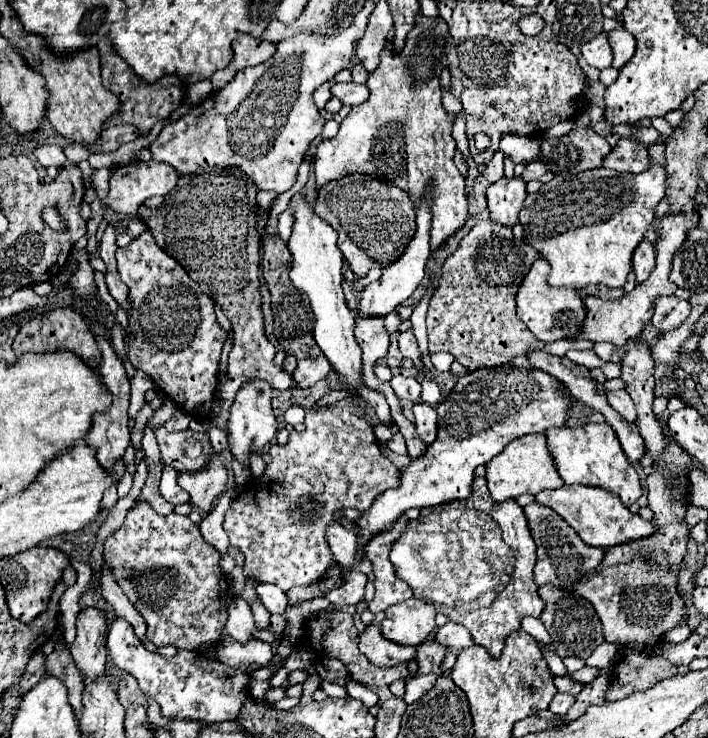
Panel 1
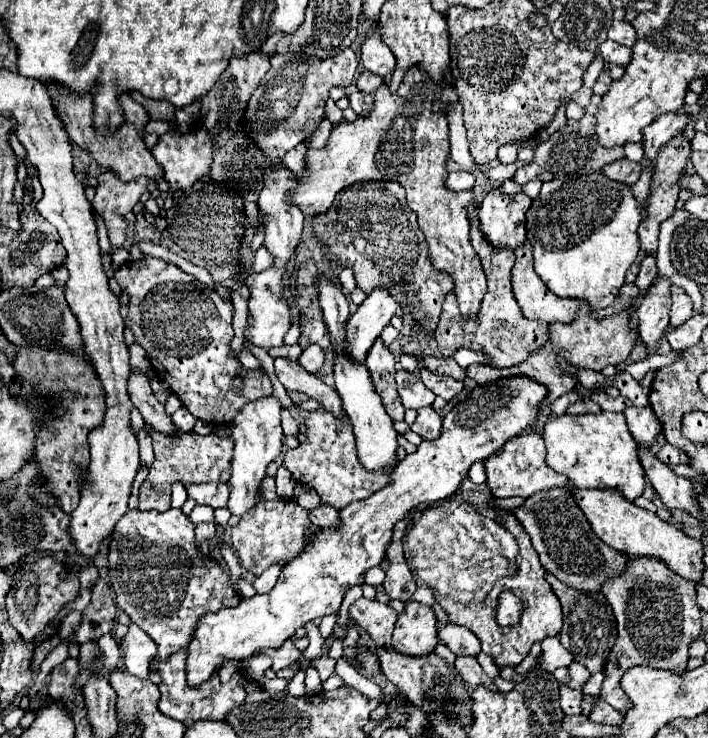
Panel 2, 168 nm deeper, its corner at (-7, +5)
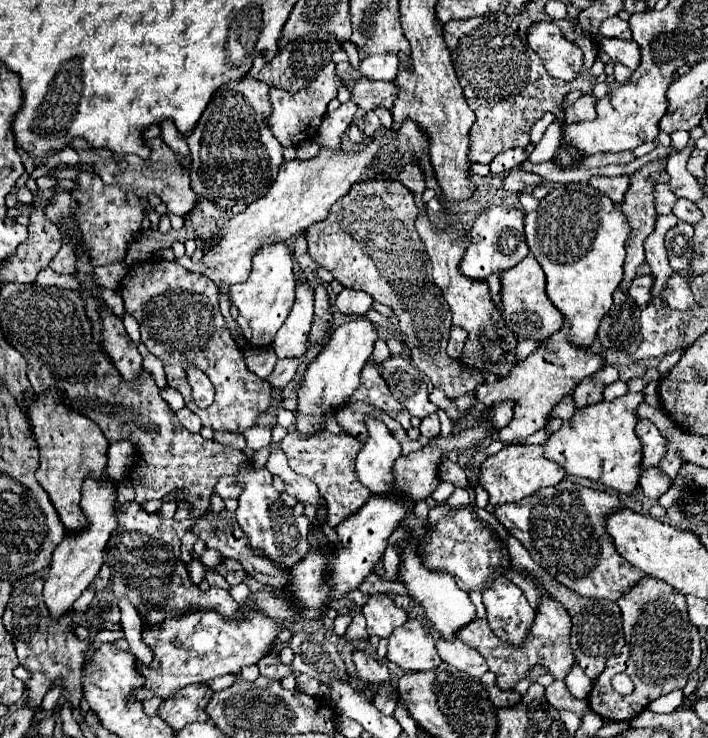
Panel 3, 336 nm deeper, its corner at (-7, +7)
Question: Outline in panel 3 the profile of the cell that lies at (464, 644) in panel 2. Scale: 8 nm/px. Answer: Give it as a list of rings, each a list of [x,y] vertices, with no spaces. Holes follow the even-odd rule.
[[[439,639],[437,651],[439,651],[439,655],[445,663],[457,667],[459,671],[463,671],[471,677],[481,677],[487,671],[487,663],[483,661],[483,657],[475,649],[463,645],[459,639],[453,641],[453,643]]]

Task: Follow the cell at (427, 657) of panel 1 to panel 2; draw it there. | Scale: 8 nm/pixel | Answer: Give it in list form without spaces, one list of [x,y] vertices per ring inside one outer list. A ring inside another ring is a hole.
[[[457,657],[457,659],[455,659],[455,669],[459,671],[459,675],[463,677],[463,681],[465,681],[469,687],[475,687],[475,685],[483,683],[483,685],[487,685],[489,689],[495,689],[495,691],[497,691],[493,679],[489,679],[489,677],[483,673],[483,669],[481,669],[481,665],[477,663],[475,657]]]

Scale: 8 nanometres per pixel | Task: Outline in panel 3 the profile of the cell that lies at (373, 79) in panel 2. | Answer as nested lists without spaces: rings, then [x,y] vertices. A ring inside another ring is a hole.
[[[361,77],[351,89],[351,99],[363,111],[371,111],[373,107],[393,109],[395,97],[397,97],[397,87],[387,81],[369,81]]]

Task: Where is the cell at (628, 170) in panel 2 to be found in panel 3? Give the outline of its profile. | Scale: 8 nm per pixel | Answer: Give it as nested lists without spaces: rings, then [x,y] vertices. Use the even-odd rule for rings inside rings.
[[[619,175],[619,177],[591,177],[589,185],[599,189],[603,195],[611,197],[613,203],[621,203],[625,191],[629,189],[629,175]]]

